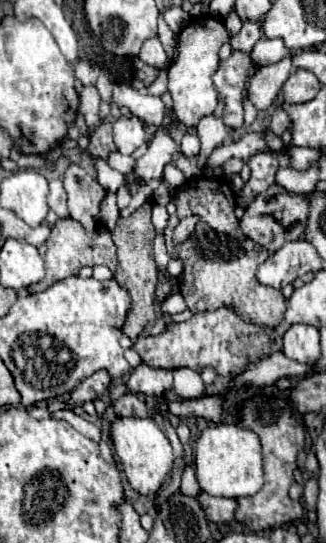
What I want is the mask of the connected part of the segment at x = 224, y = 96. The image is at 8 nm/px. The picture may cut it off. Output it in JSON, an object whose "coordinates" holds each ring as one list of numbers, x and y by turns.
{"coordinates":[[232,51,228,59,222,59,212,81,214,89,218,93,218,101,224,103,222,111,222,121,230,129,242,127,242,117,244,117,244,91,246,91,246,81,248,81,248,71,252,67,252,59,248,53,238,53]]}

